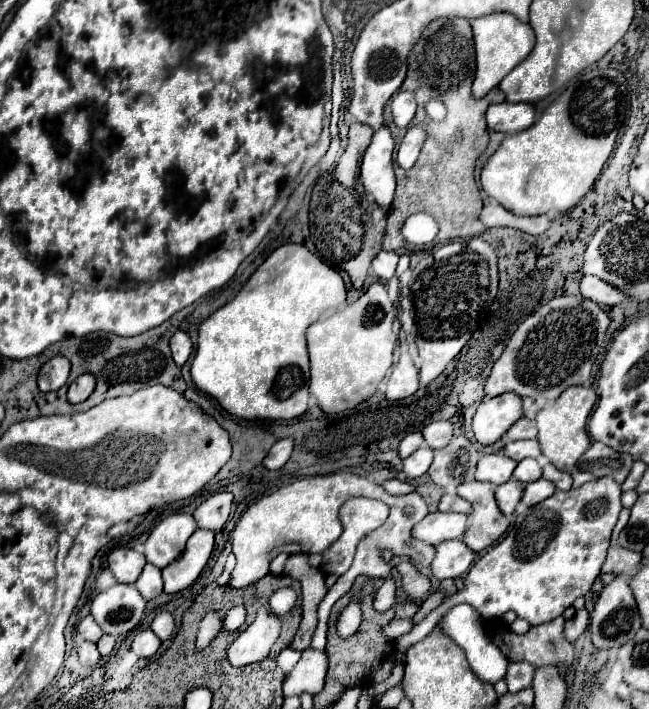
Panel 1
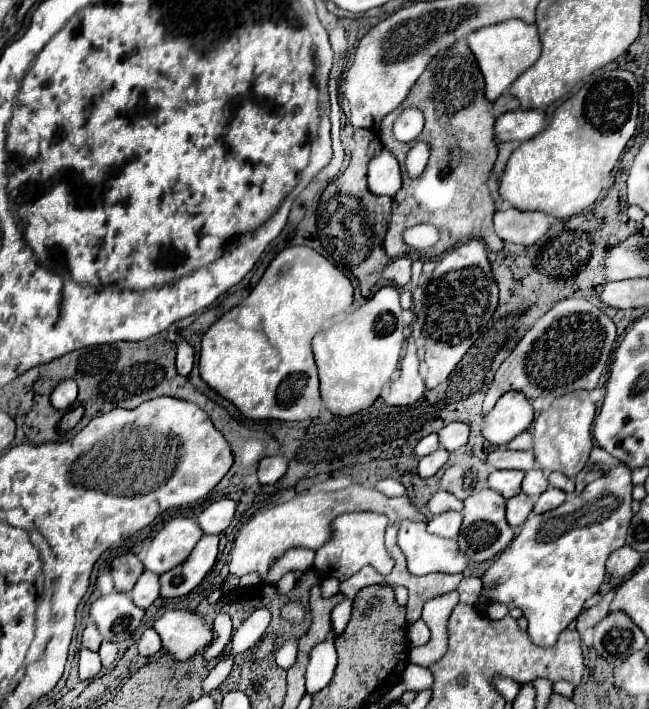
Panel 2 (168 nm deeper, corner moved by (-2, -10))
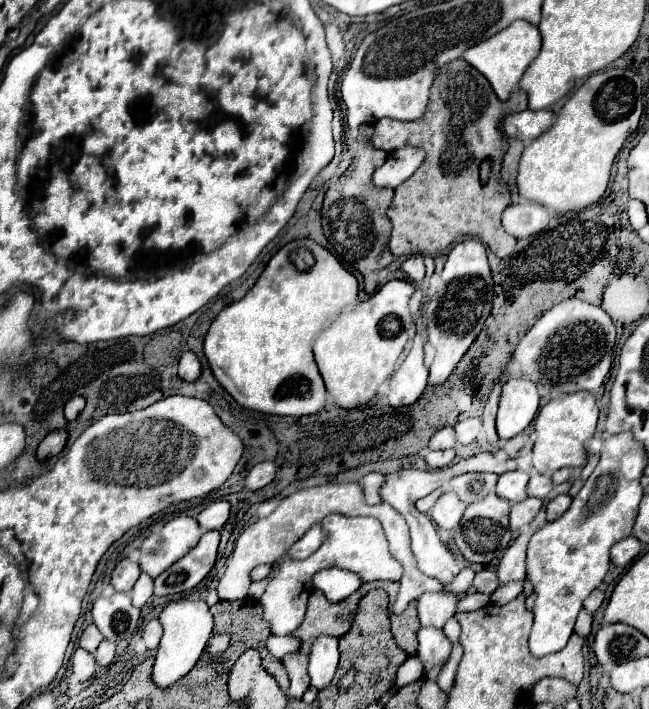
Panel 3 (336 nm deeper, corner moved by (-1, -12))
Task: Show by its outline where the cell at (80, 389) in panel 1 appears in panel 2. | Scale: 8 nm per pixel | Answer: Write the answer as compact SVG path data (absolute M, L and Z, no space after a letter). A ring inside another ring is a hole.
M74 406L72 410L68 410L68 412L64 414L64 418L60 420L60 430L70 430L70 428L74 428L74 426L80 422L82 414L84 414L84 408L82 408L82 406Z

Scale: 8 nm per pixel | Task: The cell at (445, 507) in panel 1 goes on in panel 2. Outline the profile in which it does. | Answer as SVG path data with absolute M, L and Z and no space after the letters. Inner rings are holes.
M438 490L434 494L434 498L428 502L428 510L432 514L444 514L444 512L450 512L450 510L460 512L462 510L462 502L458 498L454 498L452 494L448 494L444 490Z

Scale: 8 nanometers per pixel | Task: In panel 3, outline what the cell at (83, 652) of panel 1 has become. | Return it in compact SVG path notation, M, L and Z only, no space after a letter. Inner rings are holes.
M77 648L73 654L73 676L79 682L87 682L95 674L95 670L97 670L95 656L83 648Z

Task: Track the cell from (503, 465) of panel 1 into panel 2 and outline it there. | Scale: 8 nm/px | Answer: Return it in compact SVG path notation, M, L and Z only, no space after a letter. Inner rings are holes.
M492 470L488 476L488 488L500 492L504 498L512 498L520 494L520 484L522 484L524 472L516 470Z

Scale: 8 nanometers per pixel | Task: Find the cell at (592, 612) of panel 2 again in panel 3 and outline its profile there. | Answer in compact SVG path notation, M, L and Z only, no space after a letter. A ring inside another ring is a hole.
M597 588L597 590L593 590L593 592L587 596L587 600L585 600L585 608L593 614L593 612L601 606L601 602L603 602L603 592Z

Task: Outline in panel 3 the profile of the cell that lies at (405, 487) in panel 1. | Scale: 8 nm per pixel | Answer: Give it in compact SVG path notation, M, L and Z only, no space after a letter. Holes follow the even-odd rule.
M371 472L371 474L365 474L361 478L361 488L363 488L363 494L365 494L365 502L369 502L369 504L381 502L379 500L379 484L383 484L383 474Z

